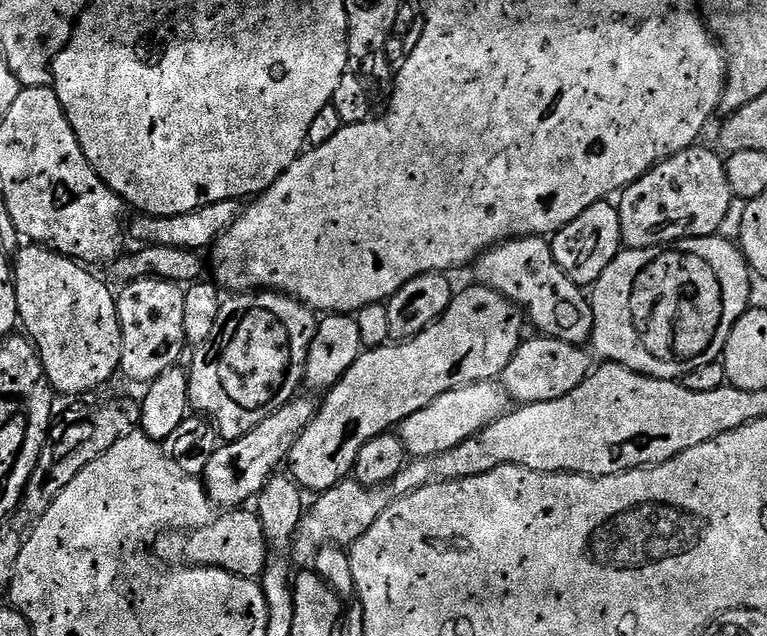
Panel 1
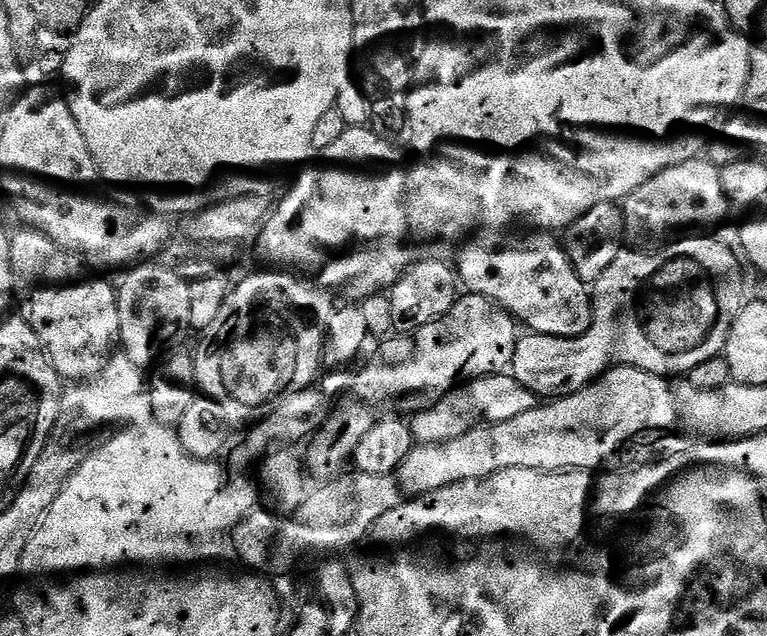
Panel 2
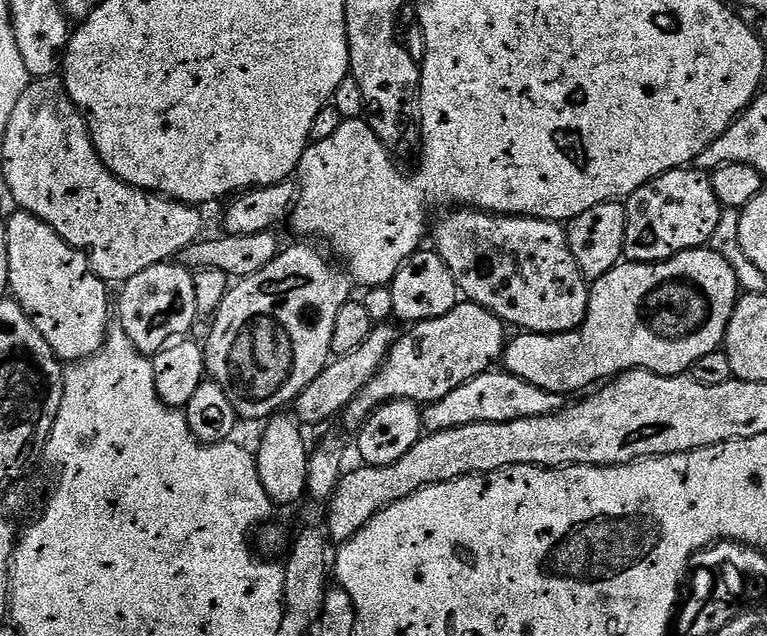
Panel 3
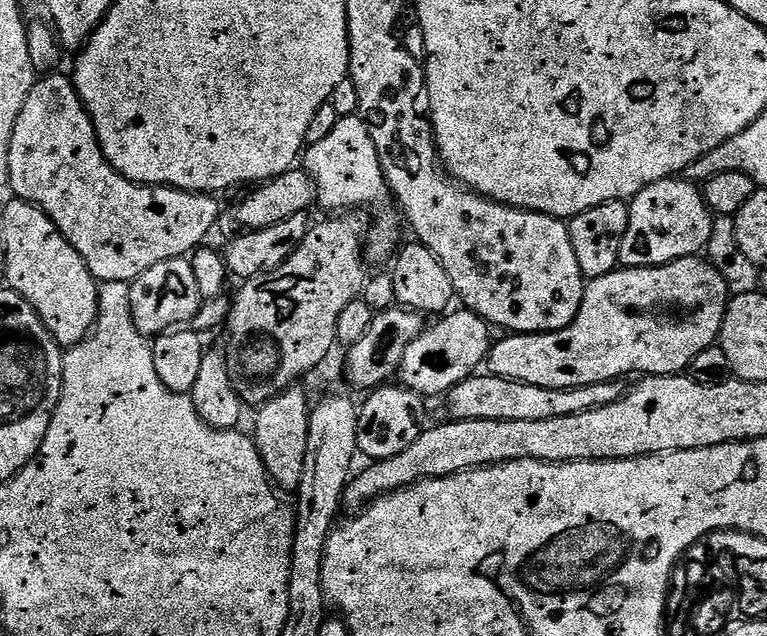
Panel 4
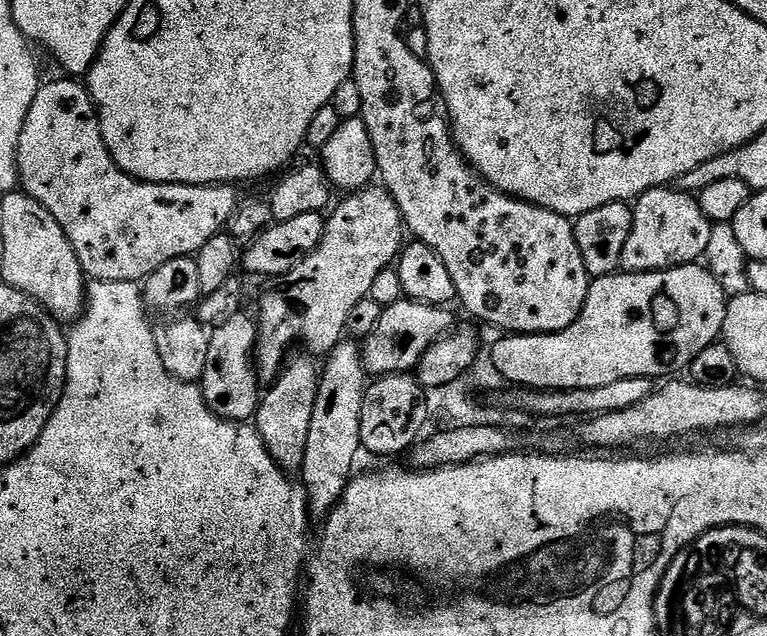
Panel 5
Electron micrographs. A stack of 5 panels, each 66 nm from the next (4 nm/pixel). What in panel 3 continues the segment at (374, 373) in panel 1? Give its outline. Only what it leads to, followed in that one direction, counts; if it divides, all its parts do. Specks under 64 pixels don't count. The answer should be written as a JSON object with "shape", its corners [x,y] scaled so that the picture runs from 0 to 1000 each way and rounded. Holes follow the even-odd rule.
{"shape":[[[614,475],[596,476],[595,484],[587,487],[587,494],[541,511],[536,519],[528,520],[532,524],[528,528],[525,524],[524,531],[518,533],[511,542],[511,550],[501,566],[501,574],[490,586],[490,593],[449,643],[446,662],[449,660],[451,671],[467,676],[488,643],[508,629],[538,629],[541,635],[557,638],[581,626],[587,613],[596,613],[619,591],[638,583],[645,574],[641,571],[645,566],[648,571],[656,561],[660,546],[657,520],[660,520],[657,505],[651,503],[639,487]]]}

